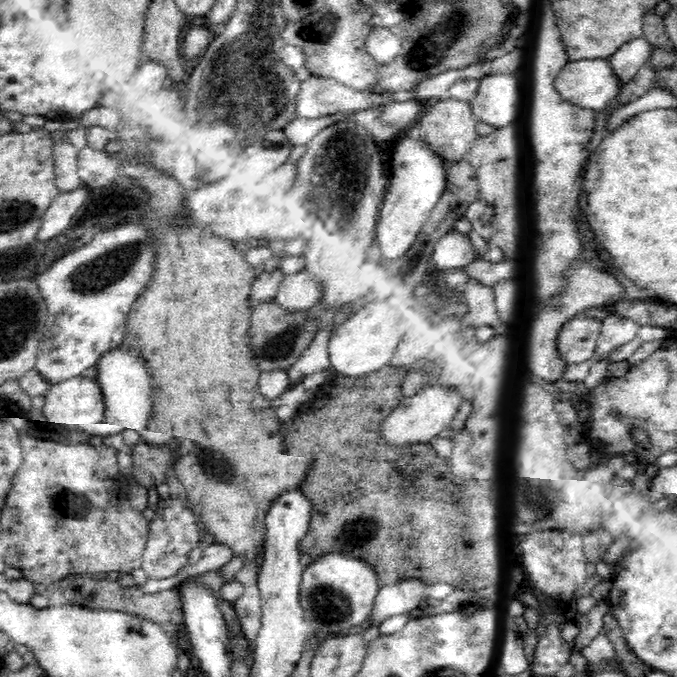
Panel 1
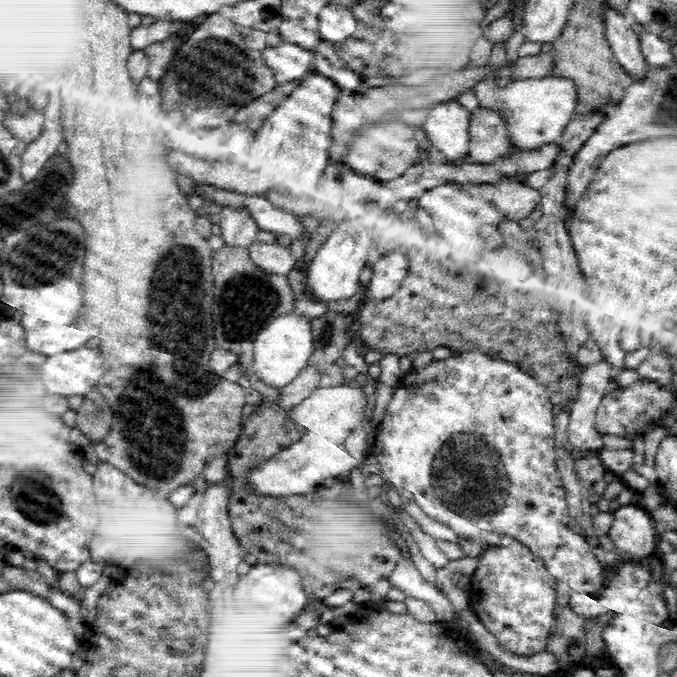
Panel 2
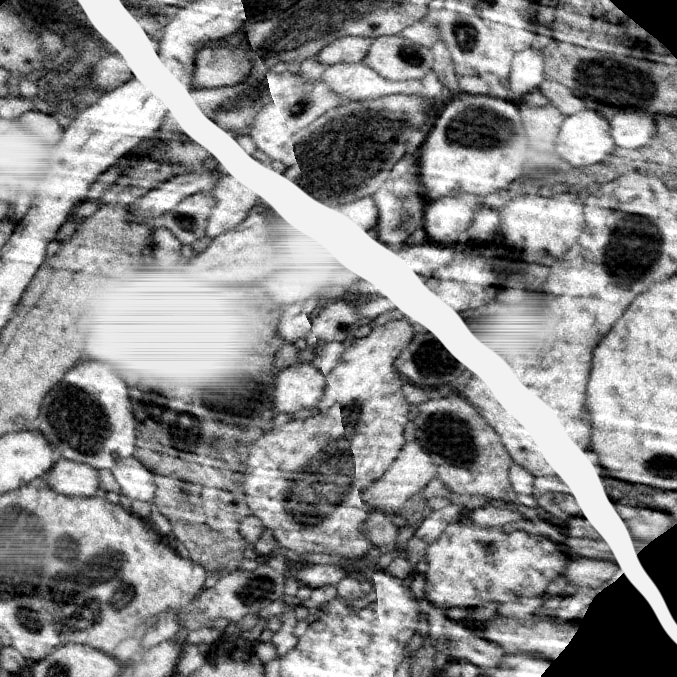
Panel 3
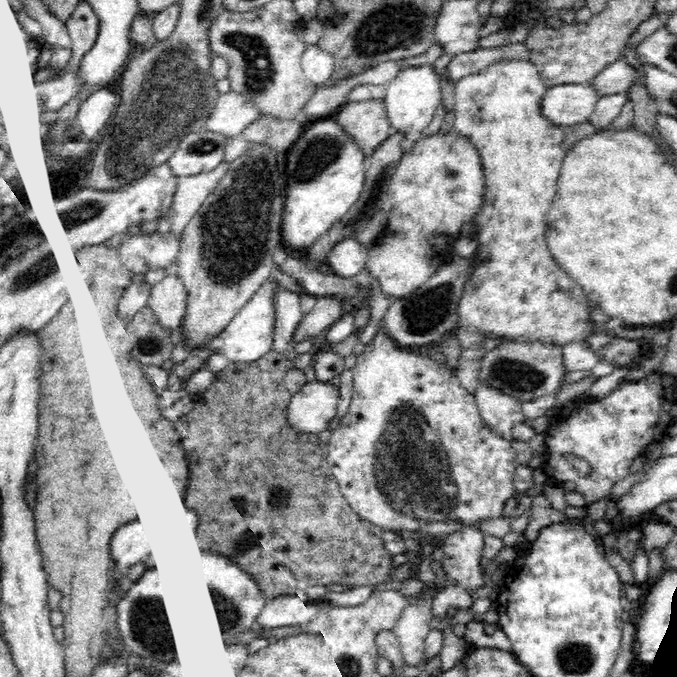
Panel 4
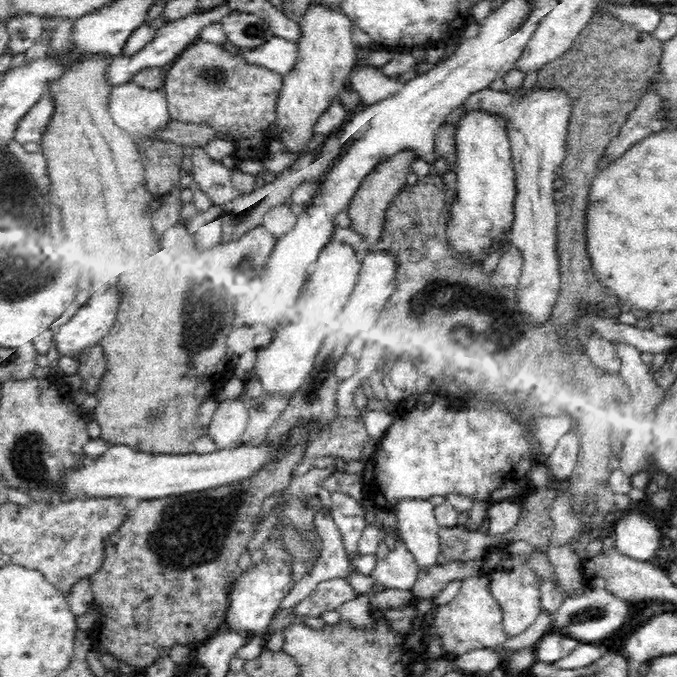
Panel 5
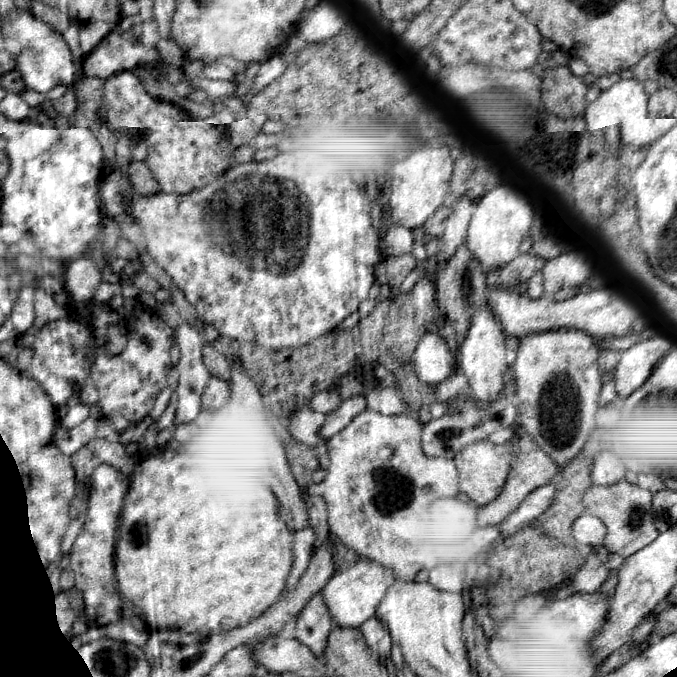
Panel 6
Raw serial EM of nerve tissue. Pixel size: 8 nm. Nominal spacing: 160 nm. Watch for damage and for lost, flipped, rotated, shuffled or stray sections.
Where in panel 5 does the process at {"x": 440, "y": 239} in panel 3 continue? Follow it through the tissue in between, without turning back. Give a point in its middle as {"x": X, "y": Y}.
{"x": 377, "y": 282}

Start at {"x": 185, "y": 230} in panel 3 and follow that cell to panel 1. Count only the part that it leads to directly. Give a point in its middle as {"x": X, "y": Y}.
{"x": 278, "y": 338}

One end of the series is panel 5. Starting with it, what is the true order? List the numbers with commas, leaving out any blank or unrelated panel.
5, 2, 6, 1, 4, 3

